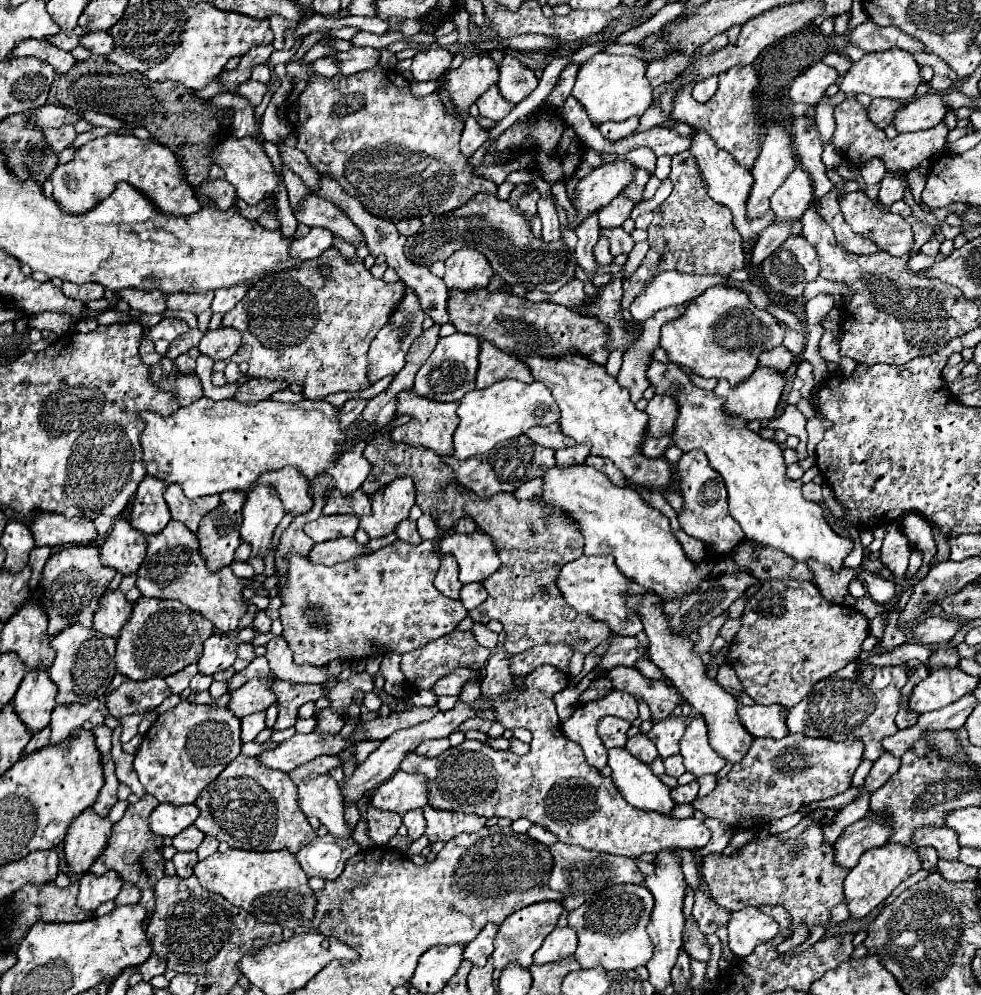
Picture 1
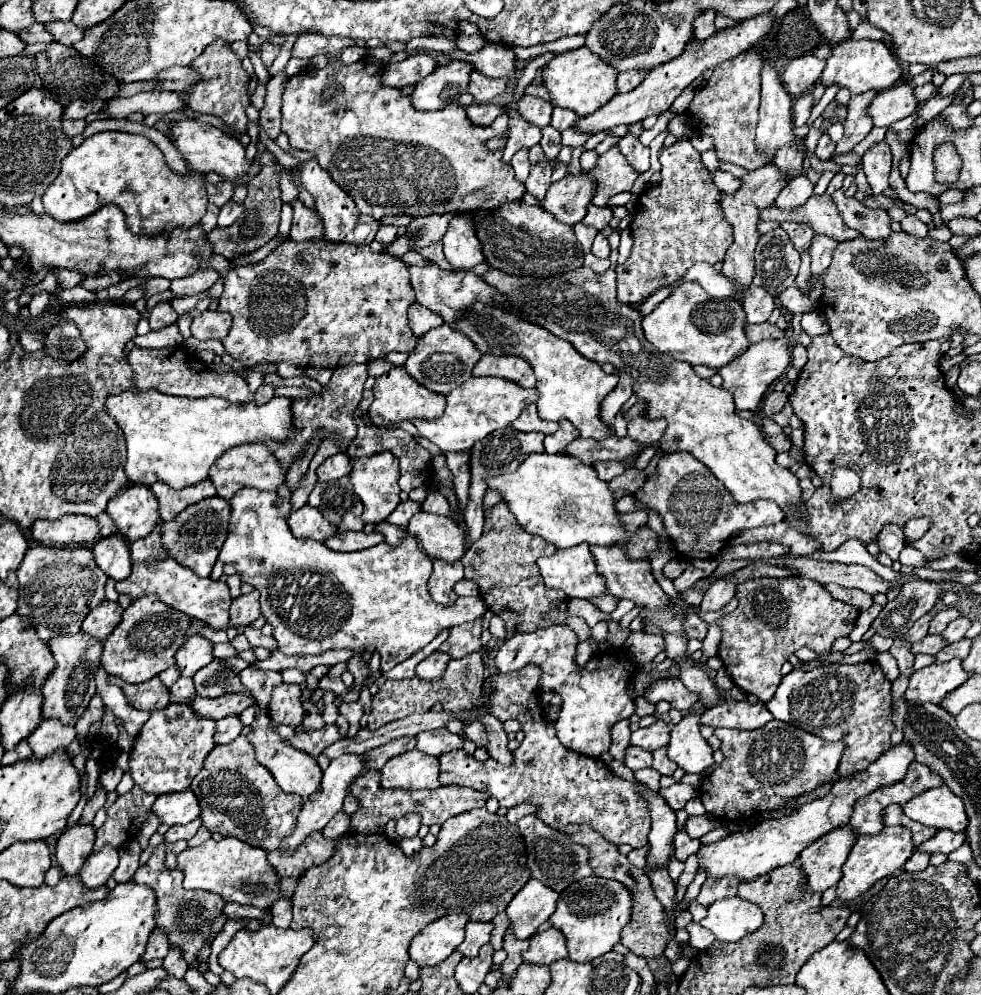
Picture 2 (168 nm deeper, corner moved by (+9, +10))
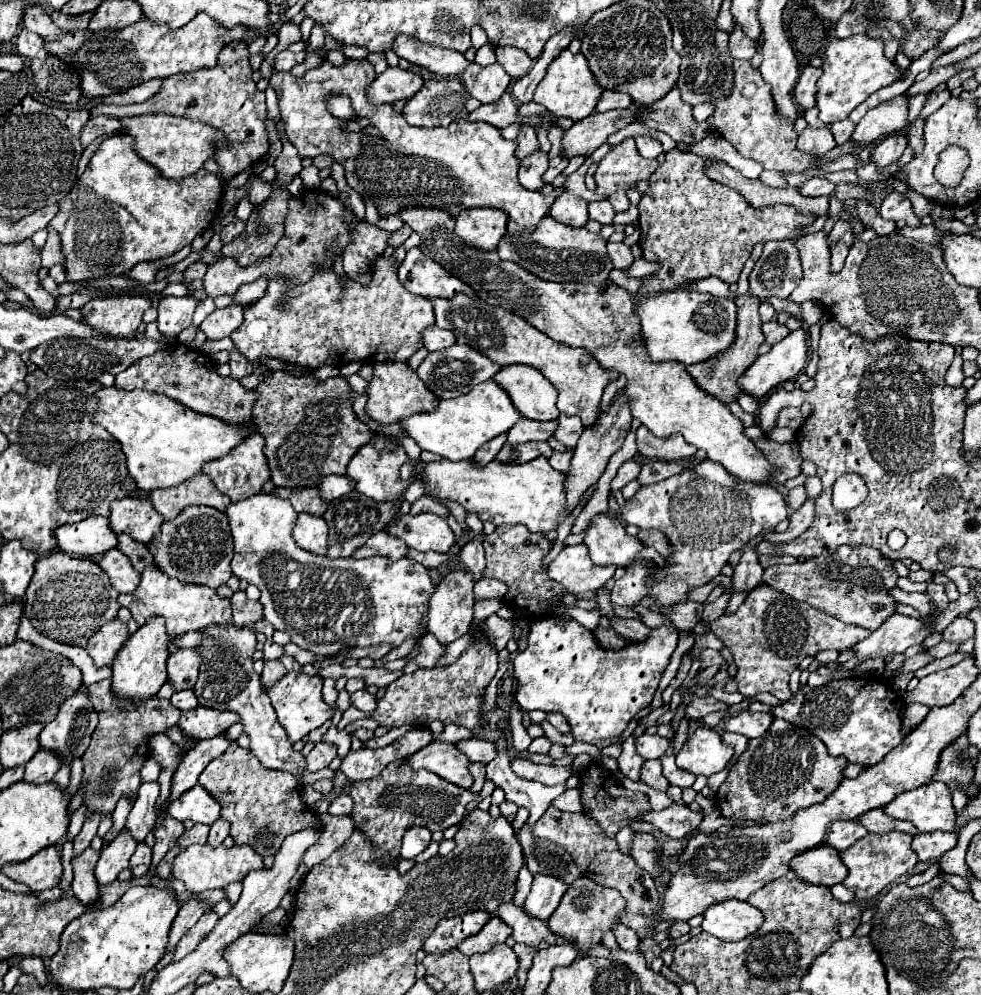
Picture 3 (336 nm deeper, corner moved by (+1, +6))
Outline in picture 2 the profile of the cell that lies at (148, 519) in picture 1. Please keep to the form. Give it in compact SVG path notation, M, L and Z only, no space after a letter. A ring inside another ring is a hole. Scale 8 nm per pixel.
M129 486L107 504L107 514L129 542L149 536L159 524L155 496L147 486Z

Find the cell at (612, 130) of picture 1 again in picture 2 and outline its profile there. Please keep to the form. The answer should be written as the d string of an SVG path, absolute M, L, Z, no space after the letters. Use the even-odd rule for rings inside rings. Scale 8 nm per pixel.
M569 128L569 130L565 130L561 136L563 136L563 146L579 148L579 146L583 146L583 144L587 142L587 138L589 138L591 134L579 132L579 130L575 130L575 128Z

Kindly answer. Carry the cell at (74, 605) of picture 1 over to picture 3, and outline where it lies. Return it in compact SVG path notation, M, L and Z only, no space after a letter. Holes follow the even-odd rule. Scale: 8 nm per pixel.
M51 550L35 562L35 574L25 592L25 616L43 636L85 648L93 632L117 616L121 608L117 596L119 592L111 588L111 580L107 580L107 574L97 562Z

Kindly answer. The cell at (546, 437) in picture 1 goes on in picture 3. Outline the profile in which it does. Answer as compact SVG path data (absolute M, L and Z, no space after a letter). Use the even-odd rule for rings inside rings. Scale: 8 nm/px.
M521 418L511 430L509 430L509 444L519 444L519 442L529 442L529 440L549 440L555 434L557 420L549 422L537 422L537 420L527 420Z

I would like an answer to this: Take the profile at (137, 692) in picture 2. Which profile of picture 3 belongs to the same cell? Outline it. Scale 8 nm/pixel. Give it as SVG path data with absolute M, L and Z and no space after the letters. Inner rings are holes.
M101 680L97 684L89 686L89 696L93 702L95 712L99 714L99 724L93 732L91 744L87 752L81 756L85 764L83 772L83 784L87 786L85 804L91 812L109 814L115 810L115 804L121 796L135 796L141 778L139 770L141 764L147 760L147 738L149 734L165 732L169 726L175 726L179 722L179 708L173 708L169 700L151 696L147 700L125 700L113 694L111 680Z

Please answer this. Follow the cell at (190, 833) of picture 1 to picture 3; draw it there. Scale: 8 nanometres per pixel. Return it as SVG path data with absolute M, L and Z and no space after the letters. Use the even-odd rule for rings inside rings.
M193 824L191 828L187 828L181 838L177 840L179 846L191 846L191 844L205 844L207 842L207 834L209 834L209 826L205 824Z

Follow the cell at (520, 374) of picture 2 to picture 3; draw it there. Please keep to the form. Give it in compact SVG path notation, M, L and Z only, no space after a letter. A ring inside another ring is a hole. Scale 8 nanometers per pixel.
M527 364L503 366L493 380L505 388L521 416L531 420L555 420L559 416L555 386L543 380L535 368L527 368Z

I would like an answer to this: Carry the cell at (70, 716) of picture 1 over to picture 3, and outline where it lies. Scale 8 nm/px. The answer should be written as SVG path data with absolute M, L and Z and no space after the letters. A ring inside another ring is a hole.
M39 750L39 752L25 764L25 776L23 776L23 780L35 782L35 784L49 782L49 780L53 780L53 776L57 774L59 768L61 768L61 764L59 764L59 760L55 760L55 756L51 756L51 752Z

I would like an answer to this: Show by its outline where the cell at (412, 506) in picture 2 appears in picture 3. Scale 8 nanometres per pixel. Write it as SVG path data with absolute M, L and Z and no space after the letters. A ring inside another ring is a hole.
M421 496L417 502L411 504L411 516L417 516L421 512L431 512L431 514L439 514L439 516L445 516L449 514L449 510L443 506L443 504L437 504L435 500L431 500L429 496Z

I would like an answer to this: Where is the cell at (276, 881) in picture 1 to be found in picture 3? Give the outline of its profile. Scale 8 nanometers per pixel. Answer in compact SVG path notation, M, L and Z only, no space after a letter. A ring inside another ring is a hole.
M223 844L217 848L211 846L189 846L183 850L173 862L173 878L183 880L189 892L203 892L211 888L227 888L231 882L241 882L247 872L263 868L263 856L259 856L251 846L231 846L225 848Z

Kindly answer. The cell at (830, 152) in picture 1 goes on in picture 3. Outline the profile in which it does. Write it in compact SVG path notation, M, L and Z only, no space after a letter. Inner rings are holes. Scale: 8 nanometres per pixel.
M857 34L847 40L835 40L823 54L823 76L819 78L819 92L817 92L817 108L819 120L827 126L839 120L845 120L849 112L867 100L879 88L885 88L901 78L901 70L895 62L887 60L885 54L885 40L871 38L867 34Z

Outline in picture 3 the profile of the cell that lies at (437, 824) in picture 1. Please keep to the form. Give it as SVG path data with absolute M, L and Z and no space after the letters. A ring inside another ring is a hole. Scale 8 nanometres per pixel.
M399 760L391 762L377 778L359 780L351 784L351 798L355 802L351 816L355 820L355 826L371 838L373 846L379 852L379 858L389 852L391 862L395 864L395 858L401 850L403 832L409 826L425 826L435 832L459 824L467 812L467 804L473 802L477 796L479 794L467 788L459 788L433 772L413 772L405 764L405 760Z

